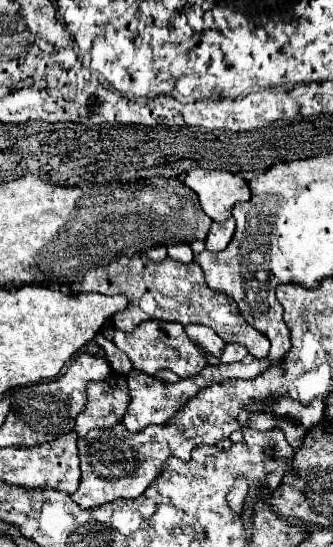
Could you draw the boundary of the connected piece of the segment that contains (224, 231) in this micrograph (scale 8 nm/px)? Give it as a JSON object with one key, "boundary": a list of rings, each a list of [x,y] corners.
{"boundary":[[[232,217],[228,221],[224,221],[224,223],[212,223],[212,229],[208,231],[208,237],[204,239],[204,247],[208,251],[222,251],[230,243],[234,227],[236,225],[234,225]]]}

